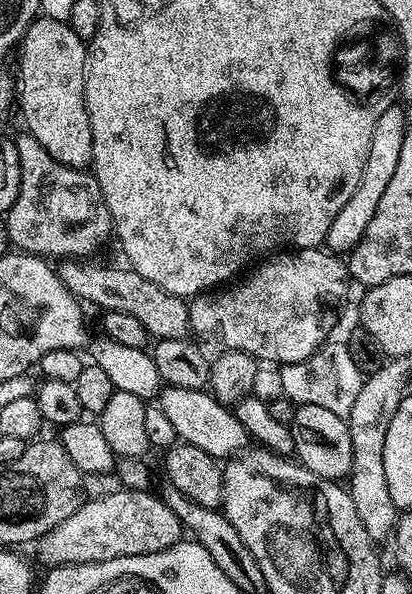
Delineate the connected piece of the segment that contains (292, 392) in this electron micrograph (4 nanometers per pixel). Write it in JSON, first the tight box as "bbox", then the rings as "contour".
{"bbox":[278,344,365,419],"contour":[[[324,344],[313,355],[309,355],[309,359],[282,366],[278,370],[279,385],[283,388],[280,389],[282,396],[293,401],[296,406],[326,407],[333,411],[333,415],[345,419],[349,411],[353,411],[357,391],[361,391],[365,377],[359,374],[359,365],[345,346],[331,344]]]}

